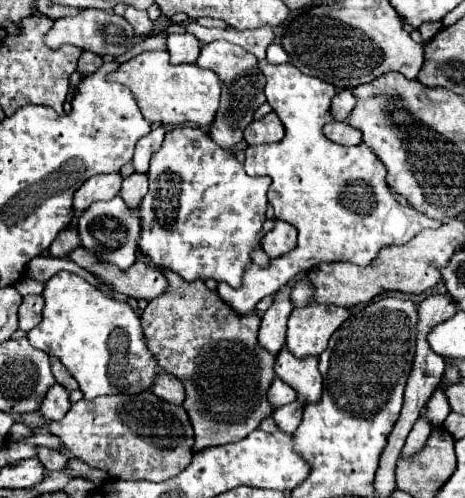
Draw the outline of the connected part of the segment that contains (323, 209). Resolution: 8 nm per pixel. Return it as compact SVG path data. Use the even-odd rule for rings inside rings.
M262 59L258 61L258 69L266 77L266 99L284 123L286 135L272 145L250 145L244 151L244 171L272 179L268 203L276 219L288 221L298 229L298 245L288 255L272 259L268 267L250 263L248 271L244 271L244 283L238 289L218 283L218 295L240 315L252 313L262 297L274 295L280 287L318 263L350 261L368 265L382 247L392 243L404 245L422 229L442 225L394 199L386 185L386 167L366 145L344 147L324 137L322 127L332 121L330 101L336 95L330 83L308 77L290 63L272 65Z

